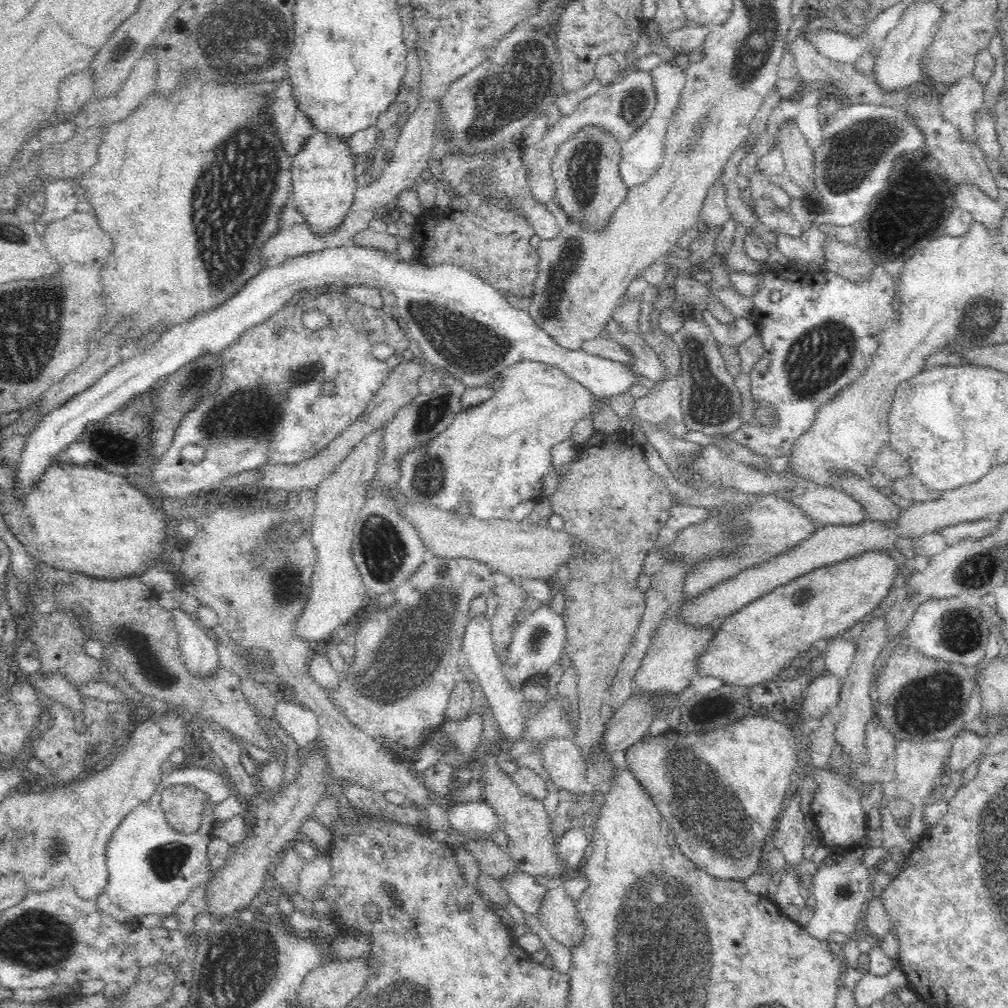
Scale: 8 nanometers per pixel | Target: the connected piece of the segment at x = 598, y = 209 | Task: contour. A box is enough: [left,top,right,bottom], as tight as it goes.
[551,125,629,232]

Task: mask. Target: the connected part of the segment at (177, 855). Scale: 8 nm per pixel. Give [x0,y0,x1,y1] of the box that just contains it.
[105,765,231,916]

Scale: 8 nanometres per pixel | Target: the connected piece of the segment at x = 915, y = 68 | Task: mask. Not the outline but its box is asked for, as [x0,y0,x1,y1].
[872,1,943,92]

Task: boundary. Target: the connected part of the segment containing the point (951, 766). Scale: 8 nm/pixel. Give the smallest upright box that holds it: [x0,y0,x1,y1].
[945,732,982,772]

